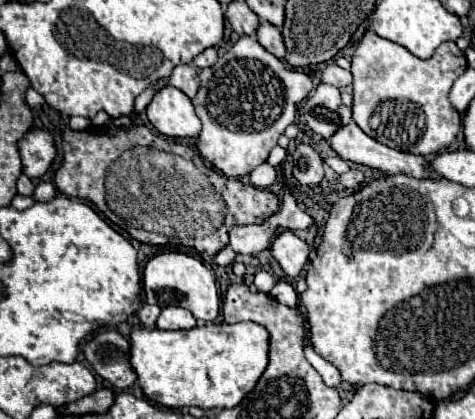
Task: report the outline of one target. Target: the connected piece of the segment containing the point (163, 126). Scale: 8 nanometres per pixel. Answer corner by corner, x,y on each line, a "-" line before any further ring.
163,87
147,107
151,125
167,137
197,137
201,121
195,115
191,99
173,87

